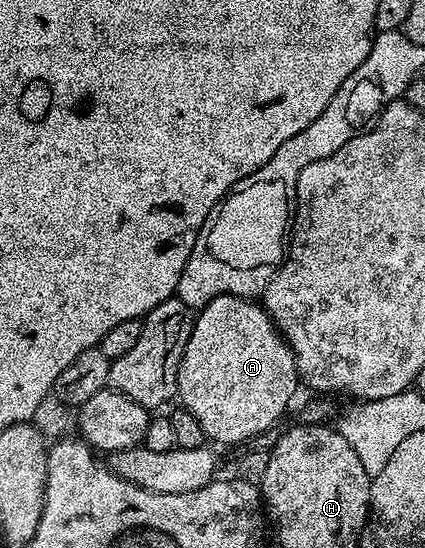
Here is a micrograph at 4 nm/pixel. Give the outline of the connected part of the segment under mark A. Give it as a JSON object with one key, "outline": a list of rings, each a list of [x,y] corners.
{"outline":[[[242,295],[213,297],[213,301],[194,316],[191,336],[179,366],[177,395],[180,400],[183,398],[182,410],[197,417],[204,436],[212,444],[246,444],[253,437],[267,435],[270,427],[286,413],[298,387],[301,387],[301,380],[295,354],[271,320],[271,314],[254,298]]]}

